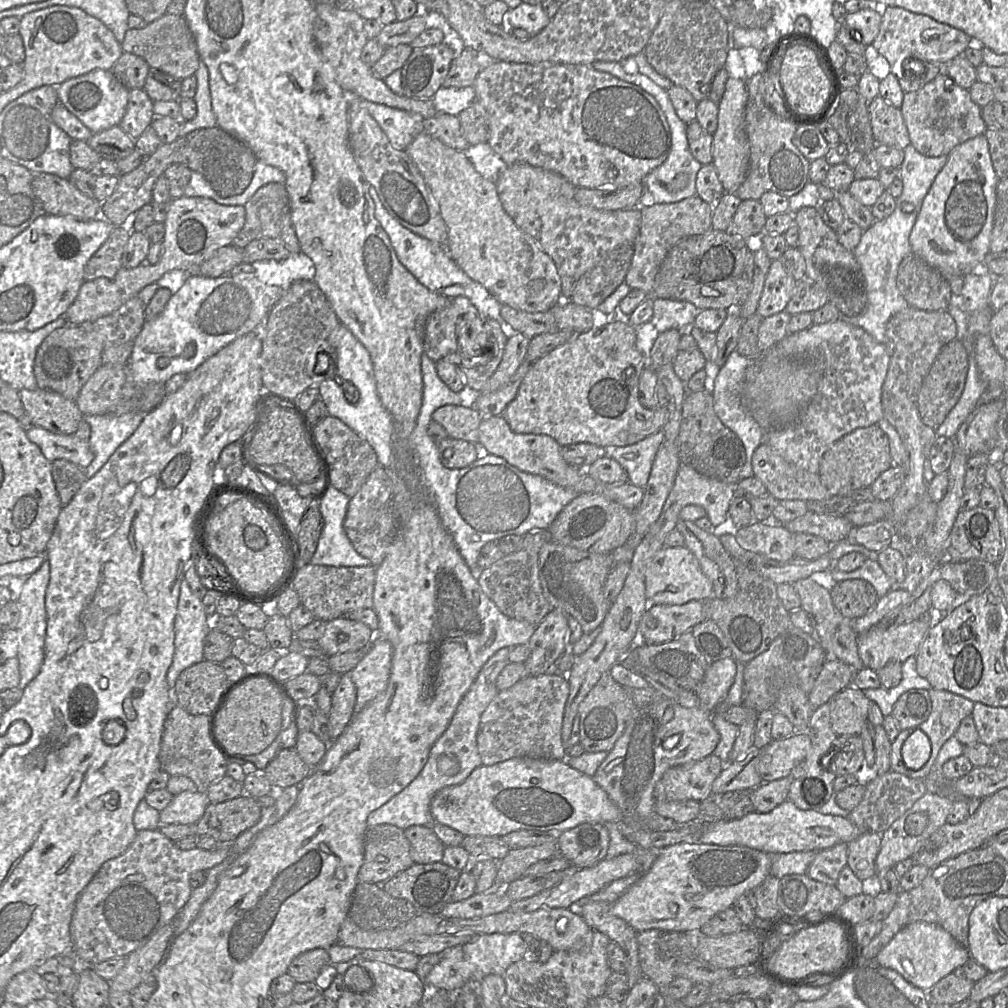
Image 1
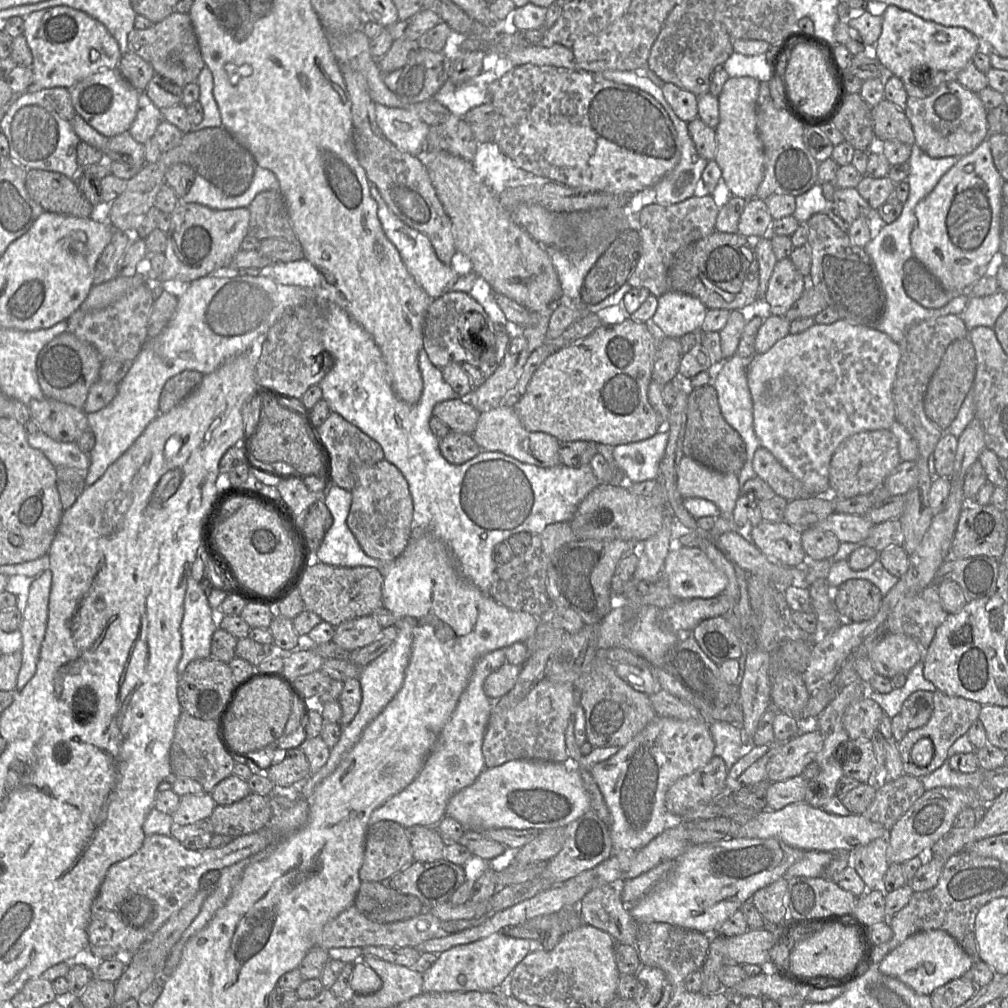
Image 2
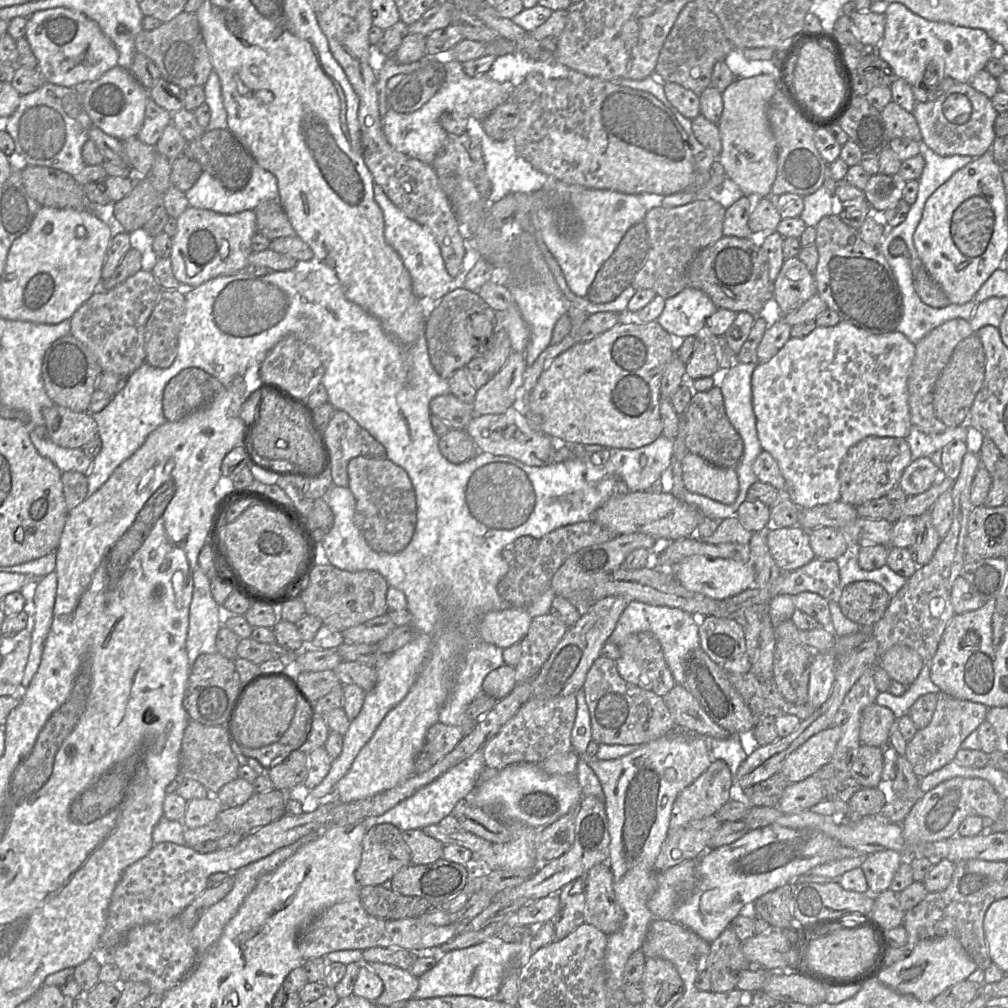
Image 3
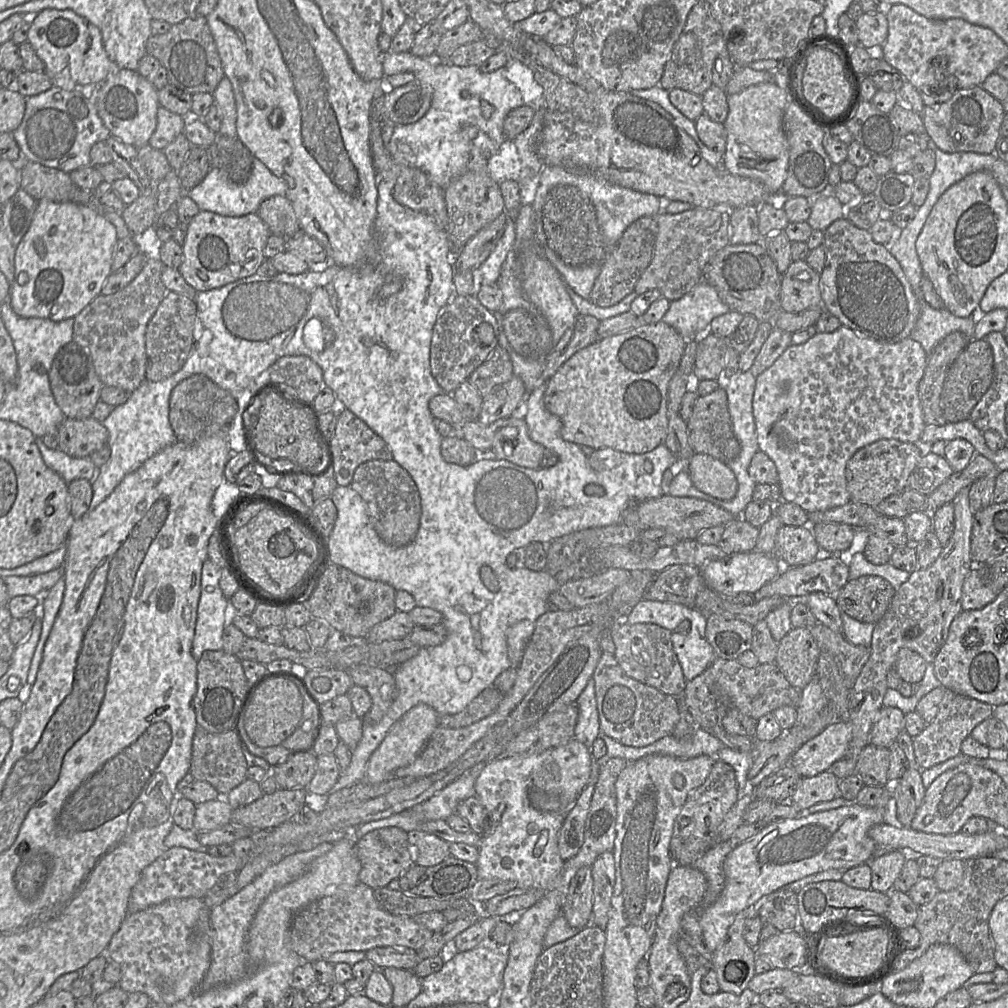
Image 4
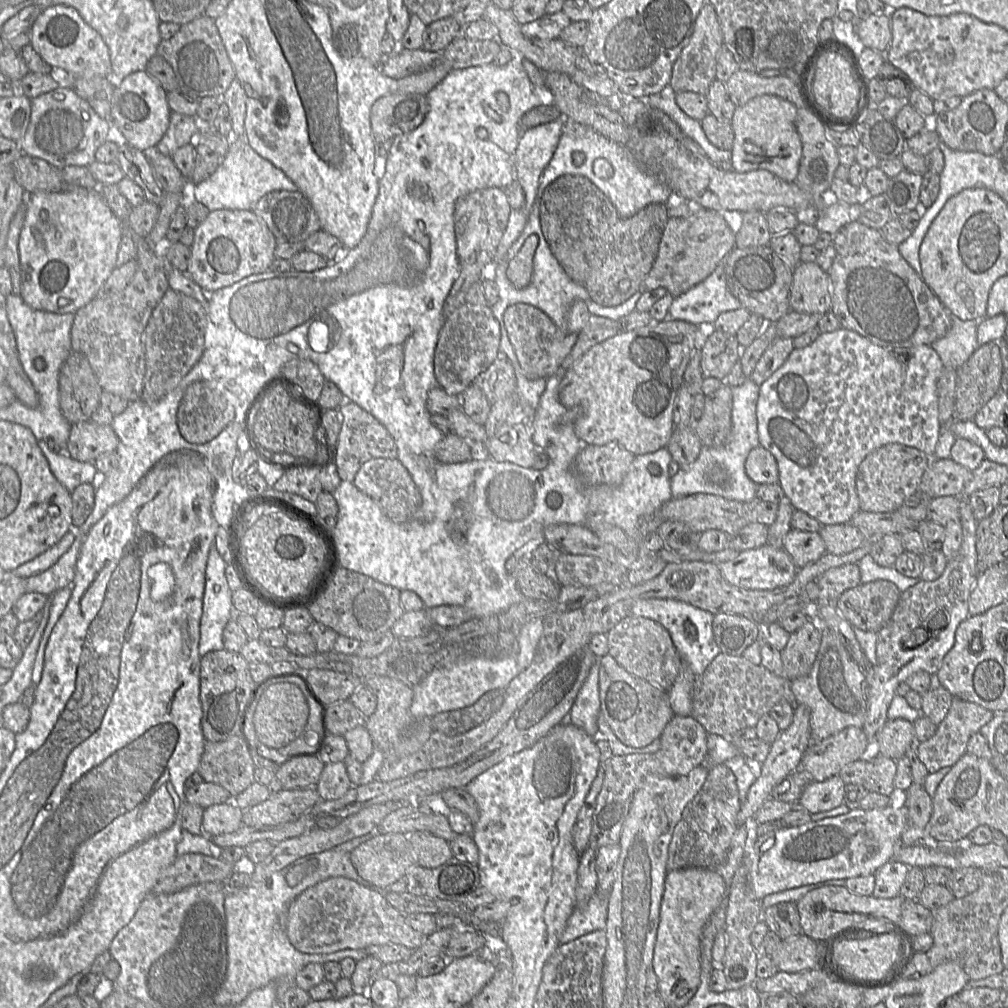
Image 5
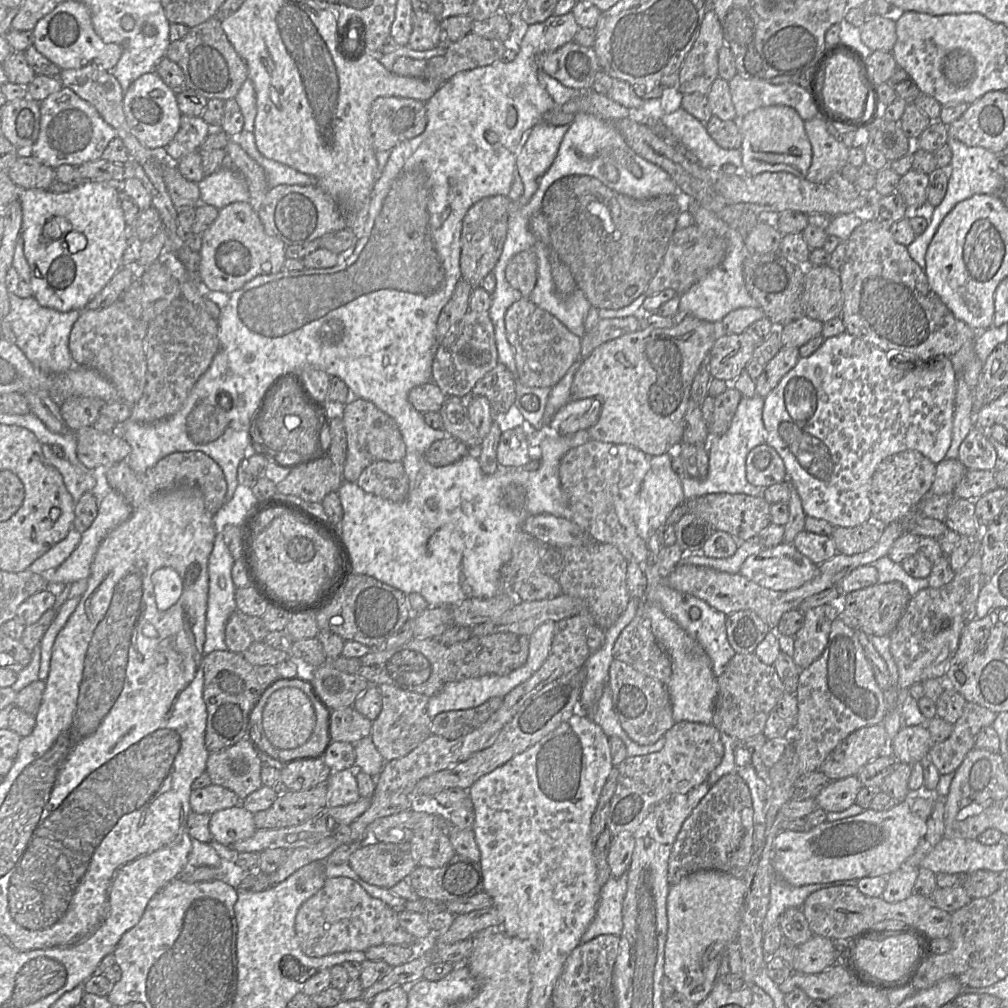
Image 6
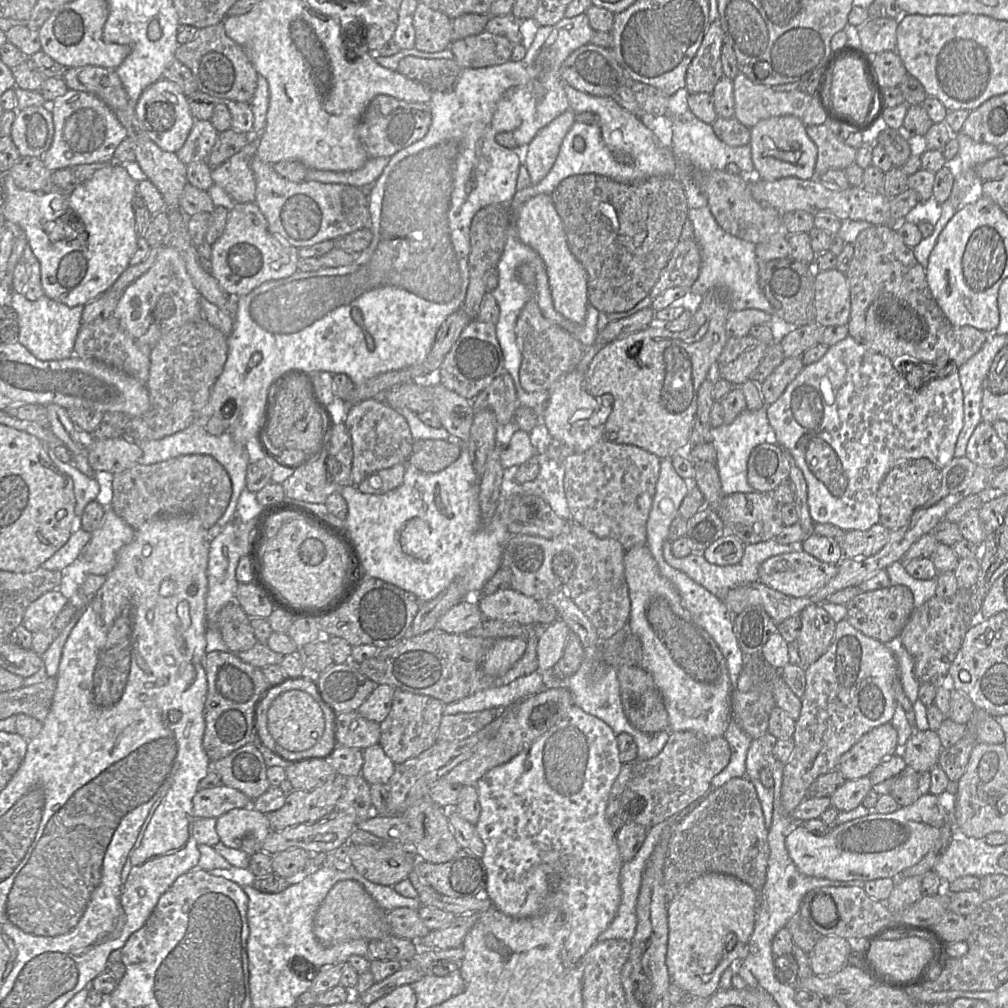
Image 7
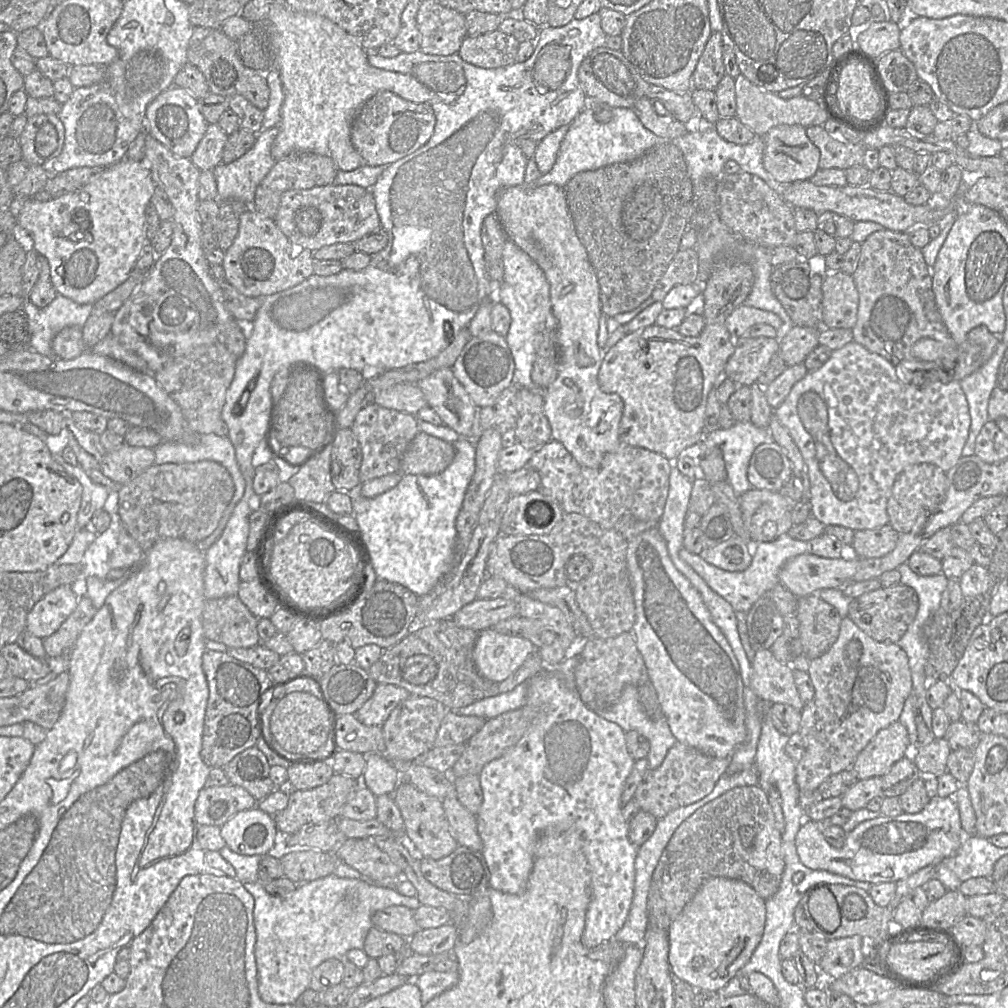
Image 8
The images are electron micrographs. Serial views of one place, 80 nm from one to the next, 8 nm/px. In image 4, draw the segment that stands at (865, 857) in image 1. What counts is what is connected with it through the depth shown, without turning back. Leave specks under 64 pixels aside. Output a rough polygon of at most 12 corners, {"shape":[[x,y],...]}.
{"shape":[[901,851],[871,859],[871,889],[889,893],[902,871]]}

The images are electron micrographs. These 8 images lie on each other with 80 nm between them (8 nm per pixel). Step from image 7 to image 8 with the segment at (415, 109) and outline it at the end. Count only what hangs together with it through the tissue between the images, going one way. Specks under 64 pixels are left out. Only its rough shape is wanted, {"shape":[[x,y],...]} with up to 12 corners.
{"shape":[[380,91],[357,112],[351,142],[388,166],[423,146],[429,103]]}

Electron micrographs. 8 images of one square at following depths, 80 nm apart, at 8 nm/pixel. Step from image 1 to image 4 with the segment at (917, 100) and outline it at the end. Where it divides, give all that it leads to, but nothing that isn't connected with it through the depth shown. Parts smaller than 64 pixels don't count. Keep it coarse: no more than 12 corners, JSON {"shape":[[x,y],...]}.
{"shape":[[981,86],[925,106],[925,135],[947,153],[994,154],[1005,111]]}

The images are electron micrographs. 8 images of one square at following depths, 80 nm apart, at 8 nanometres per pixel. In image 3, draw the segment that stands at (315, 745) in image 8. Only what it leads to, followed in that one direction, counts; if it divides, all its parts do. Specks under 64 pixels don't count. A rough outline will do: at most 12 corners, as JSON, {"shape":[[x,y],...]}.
{"shape":[[281,677],[249,684],[228,718],[239,747],[278,742],[298,697]]}

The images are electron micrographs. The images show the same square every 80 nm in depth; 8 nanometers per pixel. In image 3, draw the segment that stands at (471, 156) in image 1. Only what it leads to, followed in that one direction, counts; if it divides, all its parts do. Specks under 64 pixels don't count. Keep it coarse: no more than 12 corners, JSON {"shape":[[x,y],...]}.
{"shape":[[468,119],[490,182],[490,204],[538,191],[549,177],[519,156],[513,138],[490,138]]}

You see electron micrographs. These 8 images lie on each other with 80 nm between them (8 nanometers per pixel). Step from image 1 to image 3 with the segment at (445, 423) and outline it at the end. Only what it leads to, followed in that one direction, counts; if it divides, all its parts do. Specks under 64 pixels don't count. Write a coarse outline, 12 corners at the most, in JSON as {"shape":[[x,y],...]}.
{"shape":[[452,393],[436,396],[432,415],[451,429],[466,430],[473,406]]}

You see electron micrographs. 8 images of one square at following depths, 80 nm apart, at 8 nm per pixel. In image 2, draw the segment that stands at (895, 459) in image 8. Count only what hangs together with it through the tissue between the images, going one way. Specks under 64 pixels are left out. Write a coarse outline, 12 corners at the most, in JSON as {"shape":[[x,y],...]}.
{"shape":[[840,319],[748,368],[762,447],[813,497],[890,429],[901,351]]}

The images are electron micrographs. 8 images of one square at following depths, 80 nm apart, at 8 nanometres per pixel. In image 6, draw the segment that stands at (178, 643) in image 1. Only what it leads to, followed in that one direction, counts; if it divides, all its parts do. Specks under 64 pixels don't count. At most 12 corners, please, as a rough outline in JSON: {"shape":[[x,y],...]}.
{"shape":[[221,533],[208,561],[204,655],[226,650],[235,559]]}

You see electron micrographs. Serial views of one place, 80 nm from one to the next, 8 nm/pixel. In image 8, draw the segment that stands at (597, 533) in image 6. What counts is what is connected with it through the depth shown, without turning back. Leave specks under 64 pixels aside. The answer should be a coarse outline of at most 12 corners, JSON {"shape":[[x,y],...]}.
{"shape":[[621,446],[581,468],[581,514],[629,540],[658,525],[672,462]]}

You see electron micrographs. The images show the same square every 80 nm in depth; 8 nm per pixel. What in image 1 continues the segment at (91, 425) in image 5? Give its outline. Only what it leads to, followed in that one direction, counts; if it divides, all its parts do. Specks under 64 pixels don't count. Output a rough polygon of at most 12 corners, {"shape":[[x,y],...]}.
{"shape":[[37,388],[19,391],[36,426],[74,435],[76,401]]}

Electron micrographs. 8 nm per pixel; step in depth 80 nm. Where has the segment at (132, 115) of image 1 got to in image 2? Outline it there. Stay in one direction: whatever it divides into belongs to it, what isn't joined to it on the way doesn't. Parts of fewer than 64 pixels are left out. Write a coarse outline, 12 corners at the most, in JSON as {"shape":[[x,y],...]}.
{"shape":[[141,91],[128,132],[138,143],[154,137],[162,111]]}

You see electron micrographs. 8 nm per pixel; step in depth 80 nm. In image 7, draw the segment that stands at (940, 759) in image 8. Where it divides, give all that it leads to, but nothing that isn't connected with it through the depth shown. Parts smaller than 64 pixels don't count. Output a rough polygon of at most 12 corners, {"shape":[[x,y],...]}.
{"shape":[[915,730],[899,753],[917,773],[938,766],[936,732]]}

